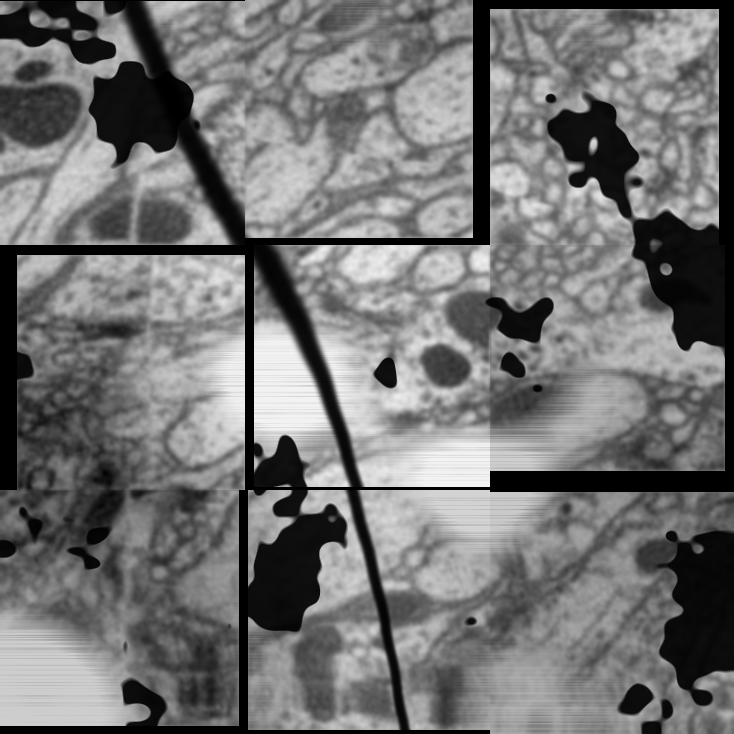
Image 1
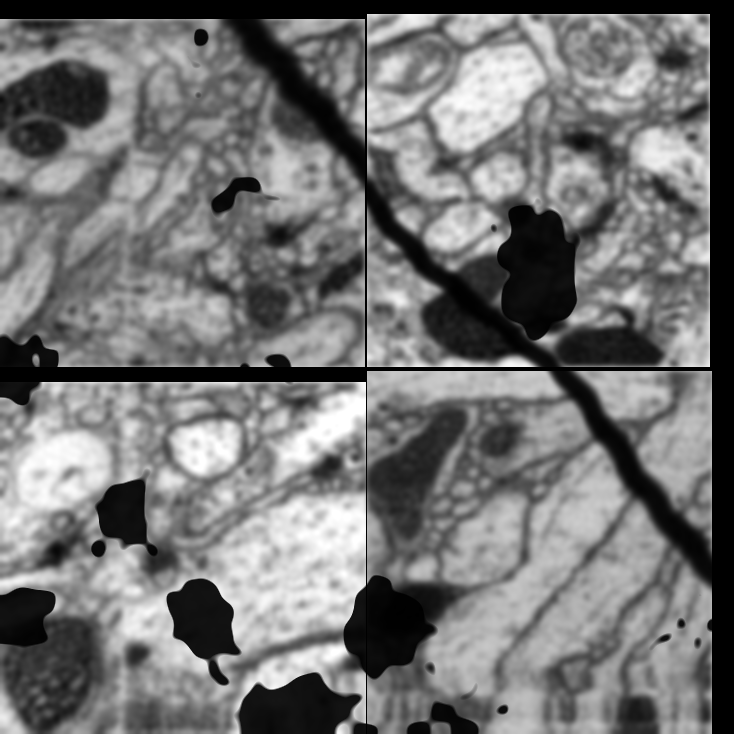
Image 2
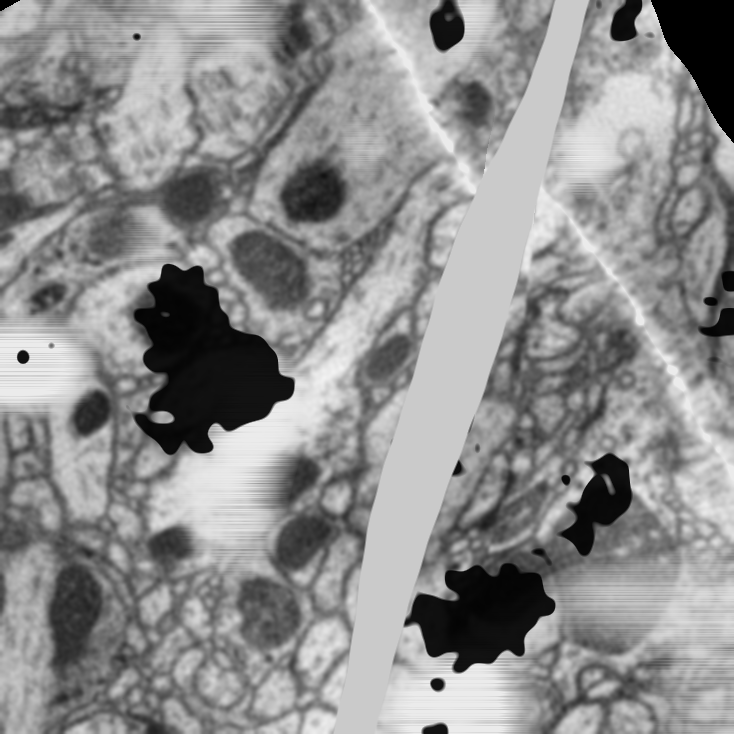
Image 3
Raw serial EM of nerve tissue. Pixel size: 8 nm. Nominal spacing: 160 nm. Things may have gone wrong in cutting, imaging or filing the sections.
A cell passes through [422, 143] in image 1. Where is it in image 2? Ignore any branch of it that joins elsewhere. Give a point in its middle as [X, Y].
[491, 93]

